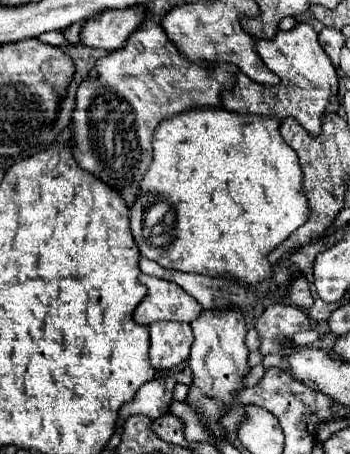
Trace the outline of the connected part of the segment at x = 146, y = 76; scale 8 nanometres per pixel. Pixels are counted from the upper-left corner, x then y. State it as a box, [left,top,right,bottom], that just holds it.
[71,17,239,207]

